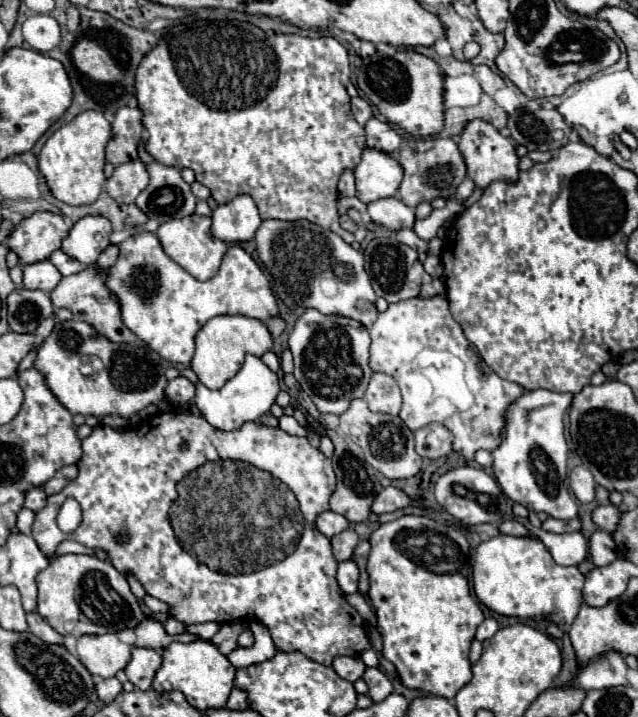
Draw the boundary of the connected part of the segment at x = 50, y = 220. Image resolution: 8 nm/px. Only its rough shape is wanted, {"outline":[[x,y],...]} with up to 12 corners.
{"outline":[[39,211],[9,235],[21,265],[39,263],[61,247],[69,225]]}

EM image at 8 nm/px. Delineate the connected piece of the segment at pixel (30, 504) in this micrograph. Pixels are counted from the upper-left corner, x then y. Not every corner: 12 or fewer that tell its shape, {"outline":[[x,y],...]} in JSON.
{"outline":[[31,489],[25,507],[31,511],[43,509],[47,495],[43,489]]}

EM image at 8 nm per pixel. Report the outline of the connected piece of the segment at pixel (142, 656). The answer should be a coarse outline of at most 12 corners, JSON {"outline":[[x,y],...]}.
{"outline":[[133,647],[125,675],[147,691],[161,665],[159,651]]}

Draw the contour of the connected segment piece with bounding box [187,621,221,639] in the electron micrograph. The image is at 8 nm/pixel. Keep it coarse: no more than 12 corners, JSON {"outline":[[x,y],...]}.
{"outline":[[201,623],[187,627],[203,639],[211,639],[219,631],[219,623]]}

